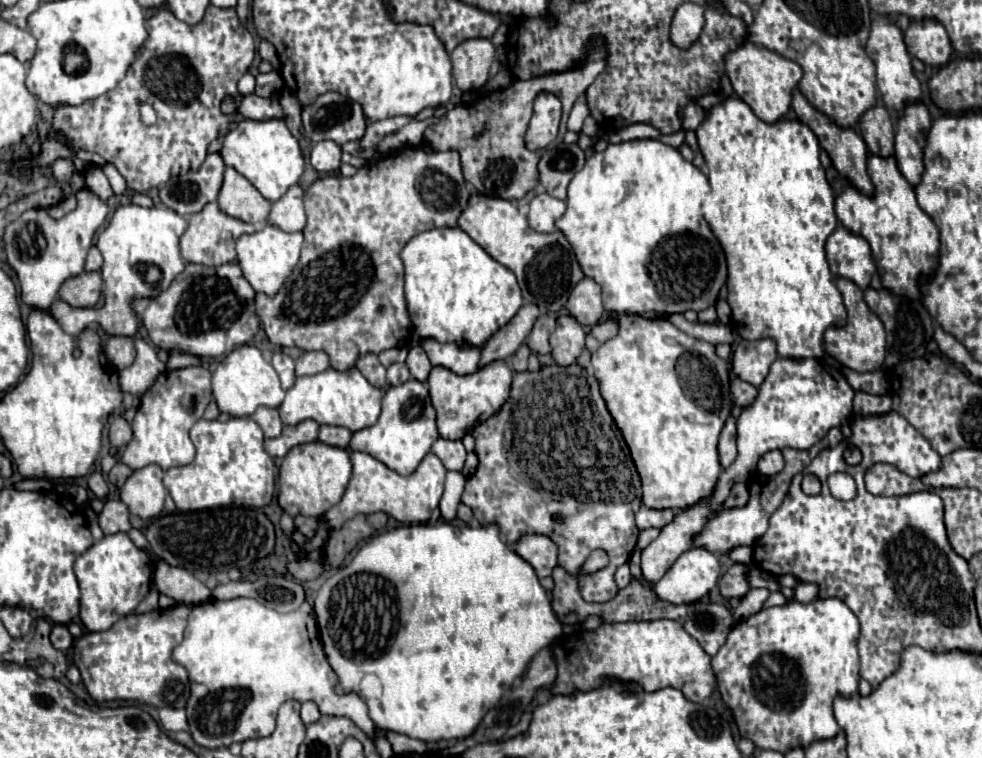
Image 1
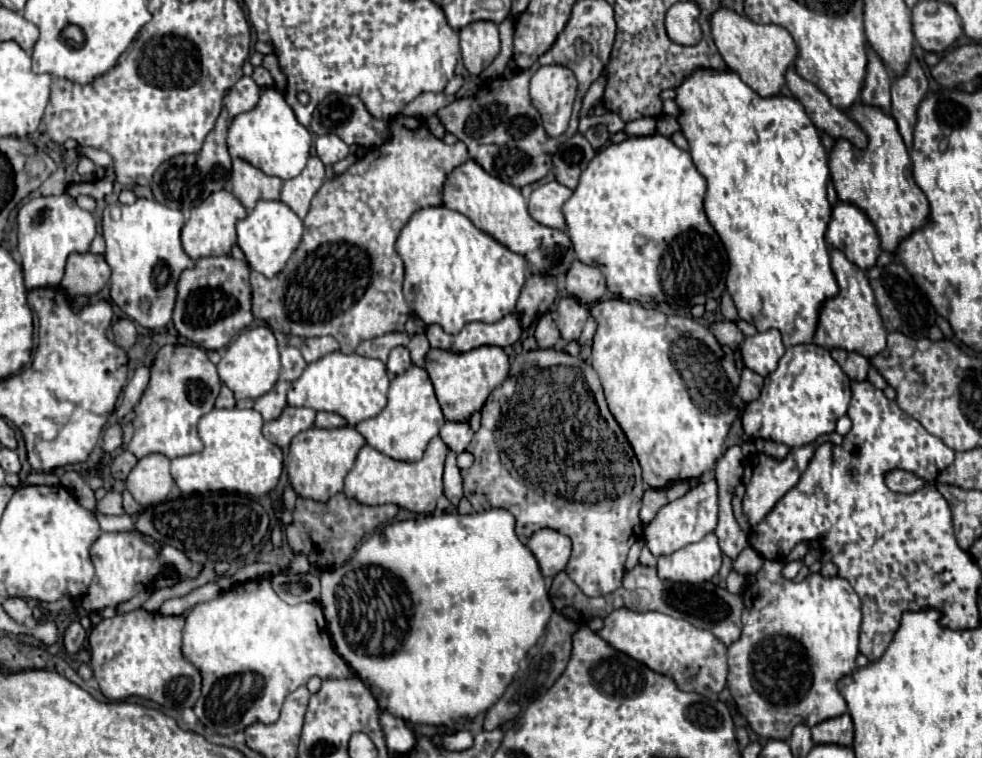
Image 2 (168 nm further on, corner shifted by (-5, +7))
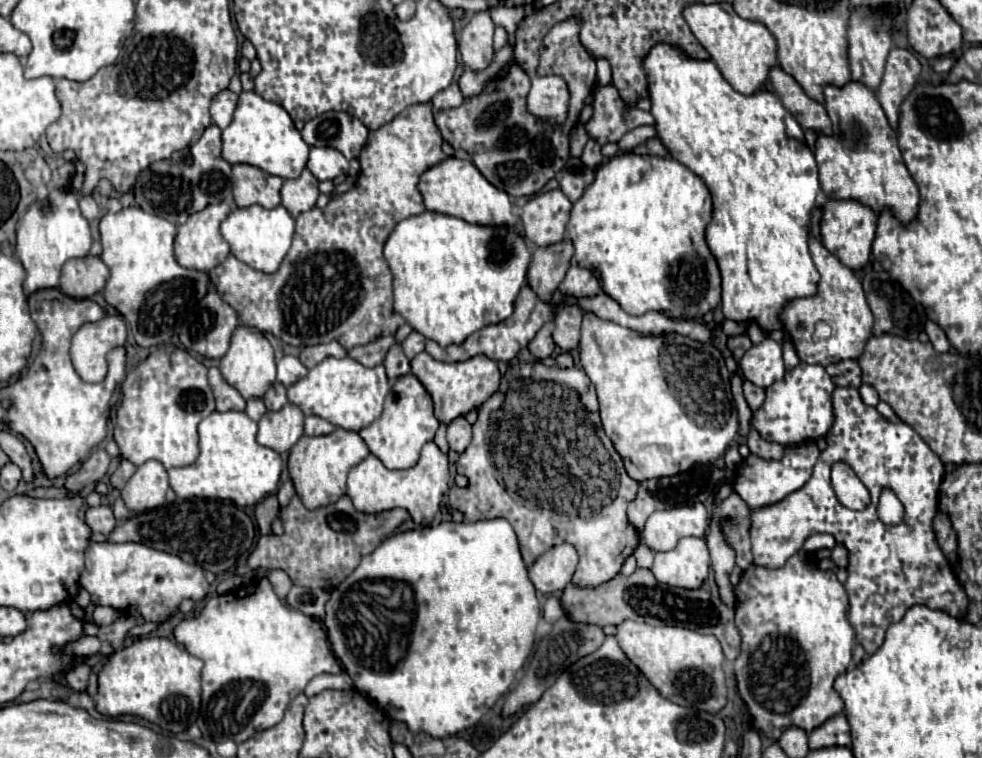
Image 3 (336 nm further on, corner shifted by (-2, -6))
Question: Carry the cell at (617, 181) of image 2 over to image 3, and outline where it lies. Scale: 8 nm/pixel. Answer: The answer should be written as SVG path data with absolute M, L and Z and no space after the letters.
M622 152L596 168L594 182L570 210L566 236L574 244L574 260L578 266L596 270L602 280L602 290L628 314L642 316L648 310L658 310L670 318L694 320L720 304L720 270L704 240L710 218L710 192L686 166L674 158Z

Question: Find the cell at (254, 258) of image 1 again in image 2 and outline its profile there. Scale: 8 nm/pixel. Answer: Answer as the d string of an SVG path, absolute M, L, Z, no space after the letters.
M259 201L245 219L237 221L237 235L237 243L243 249L251 269L263 273L265 277L275 277L285 267L285 261L291 257L293 249L301 243L303 221L283 201Z

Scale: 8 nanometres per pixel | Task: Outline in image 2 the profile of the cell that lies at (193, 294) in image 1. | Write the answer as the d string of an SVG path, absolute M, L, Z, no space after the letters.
M229 255L197 259L195 267L187 269L179 279L173 323L179 335L195 345L203 349L223 349L235 335L253 323L249 269L245 263Z

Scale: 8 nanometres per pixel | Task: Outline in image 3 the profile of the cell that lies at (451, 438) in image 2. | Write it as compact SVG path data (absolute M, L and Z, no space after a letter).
M456 418L454 422L448 424L446 440L450 450L462 454L462 450L466 450L466 446L470 444L470 438L472 438L472 426L466 422L466 418Z

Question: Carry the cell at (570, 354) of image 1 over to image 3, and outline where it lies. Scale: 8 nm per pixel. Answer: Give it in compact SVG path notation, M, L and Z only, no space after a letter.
M576 304L564 306L556 318L554 318L554 342L564 350L570 352L578 348L580 342L580 322L582 322L582 312Z

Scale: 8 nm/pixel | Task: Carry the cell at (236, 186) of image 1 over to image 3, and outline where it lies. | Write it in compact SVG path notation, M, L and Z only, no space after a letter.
M236 164L232 166L232 194L238 208L260 204L266 208L280 206L282 178L264 174L256 166Z

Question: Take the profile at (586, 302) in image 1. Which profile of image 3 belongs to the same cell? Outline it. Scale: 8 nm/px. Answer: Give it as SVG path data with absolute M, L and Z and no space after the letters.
M578 264L570 266L558 290L568 298L588 298L588 296L598 296L602 292L596 276L590 270L580 268Z

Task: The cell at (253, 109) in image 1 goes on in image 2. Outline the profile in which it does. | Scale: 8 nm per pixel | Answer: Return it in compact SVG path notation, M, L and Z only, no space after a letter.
M241 77L235 85L231 85L223 97L223 103L229 111L229 119L233 119L237 113L253 109L253 105L257 105L259 93L261 89L255 85L251 77Z

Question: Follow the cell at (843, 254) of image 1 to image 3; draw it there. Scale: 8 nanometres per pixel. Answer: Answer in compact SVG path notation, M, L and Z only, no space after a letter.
M828 200L824 206L820 232L822 232L822 244L844 266L848 266L852 270L860 270L870 264L872 242L874 242L874 234L876 234L876 216L864 204L860 204L856 200Z

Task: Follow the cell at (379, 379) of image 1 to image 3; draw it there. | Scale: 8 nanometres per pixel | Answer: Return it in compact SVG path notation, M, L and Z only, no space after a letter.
M394 336L378 338L376 342L370 342L370 344L366 344L366 346L356 346L356 348L352 348L352 350L348 352L348 356L354 358L356 362L360 362L362 366L374 368L374 366L378 366L378 364L384 362L384 358L386 358L390 346L394 346L394 344L398 344Z

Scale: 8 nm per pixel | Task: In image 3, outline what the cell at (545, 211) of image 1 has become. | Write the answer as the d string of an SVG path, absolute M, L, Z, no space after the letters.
M552 190L530 198L520 216L524 238L536 246L562 242L570 208L572 202L562 194L562 190Z

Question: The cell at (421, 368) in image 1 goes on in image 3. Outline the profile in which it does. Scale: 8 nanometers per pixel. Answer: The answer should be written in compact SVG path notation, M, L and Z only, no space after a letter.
M412 332L404 342L402 342L402 348L404 348L404 354L412 360L416 354L424 352L424 336L418 334L418 332Z

